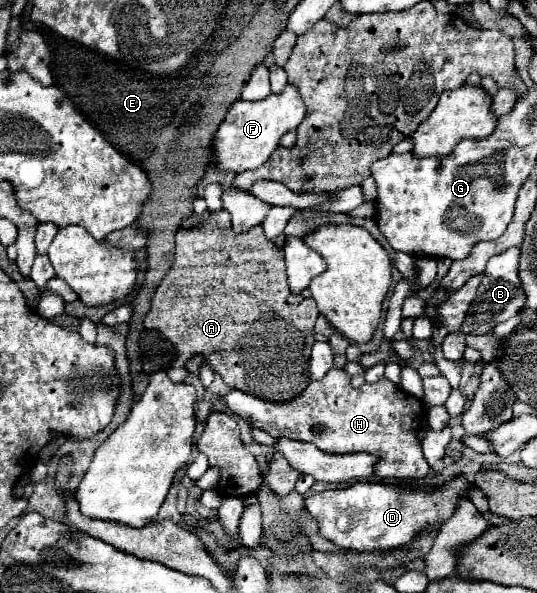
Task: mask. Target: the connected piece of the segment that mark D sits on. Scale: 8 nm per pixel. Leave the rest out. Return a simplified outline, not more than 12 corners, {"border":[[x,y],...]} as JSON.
{"border":[[355,482],[305,501],[351,552],[409,544],[473,486]]}

